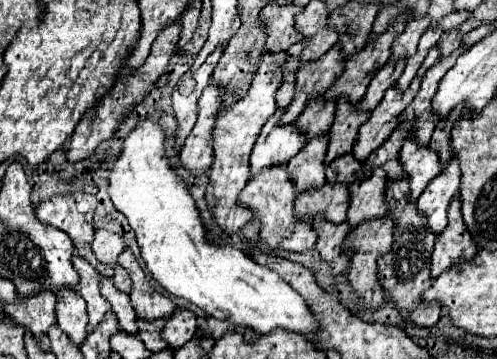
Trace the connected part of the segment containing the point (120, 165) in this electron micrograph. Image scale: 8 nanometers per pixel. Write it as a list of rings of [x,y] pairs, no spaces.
[[[137,123],[135,129],[125,137],[121,145],[121,155],[109,175],[107,191],[115,209],[127,217],[131,229],[135,231],[147,269],[169,293],[191,301],[215,319],[225,319],[235,325],[249,325],[257,335],[265,335],[275,327],[303,335],[311,335],[315,331],[317,319],[313,319],[313,313],[305,305],[303,297],[297,295],[281,277],[277,277],[273,269],[255,263],[251,257],[231,245],[217,245],[205,239],[205,225],[199,217],[195,201],[185,181],[171,169],[169,159],[165,155],[165,133],[159,123]]]

